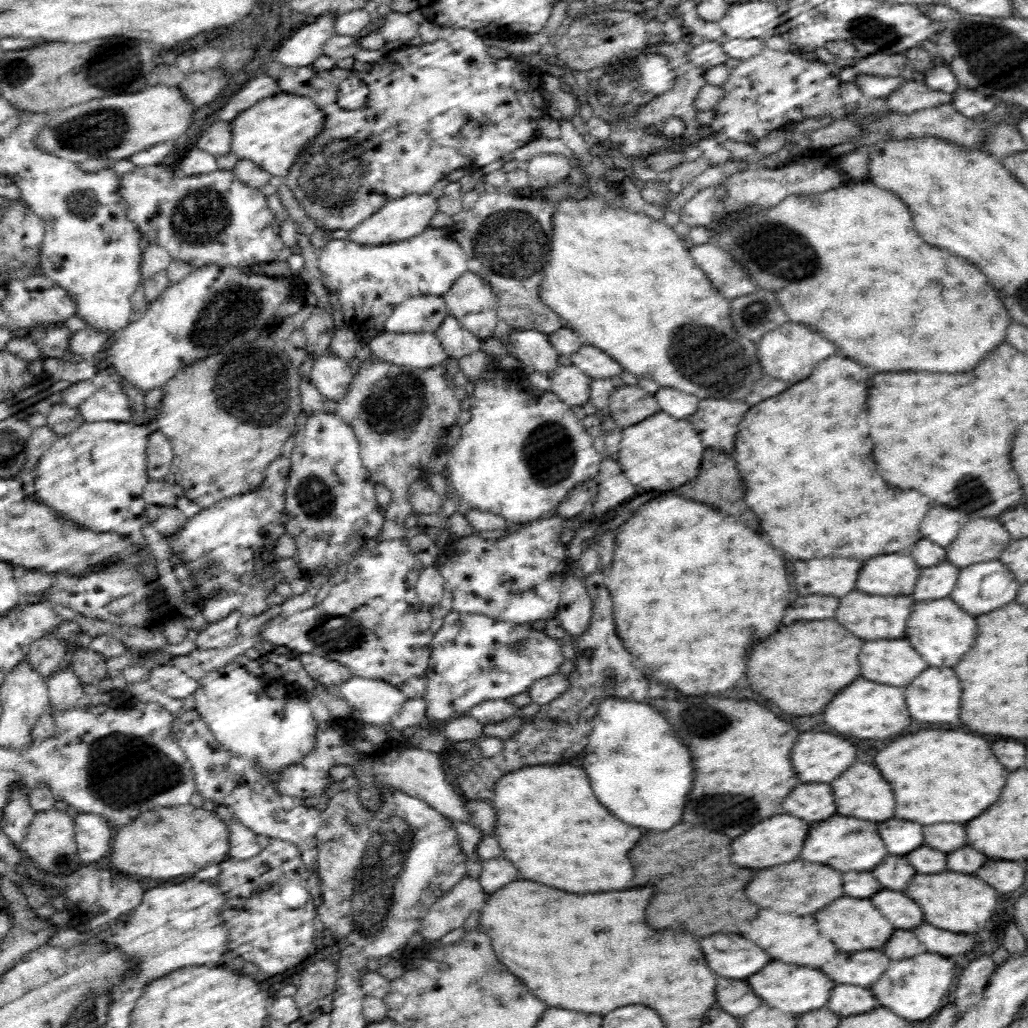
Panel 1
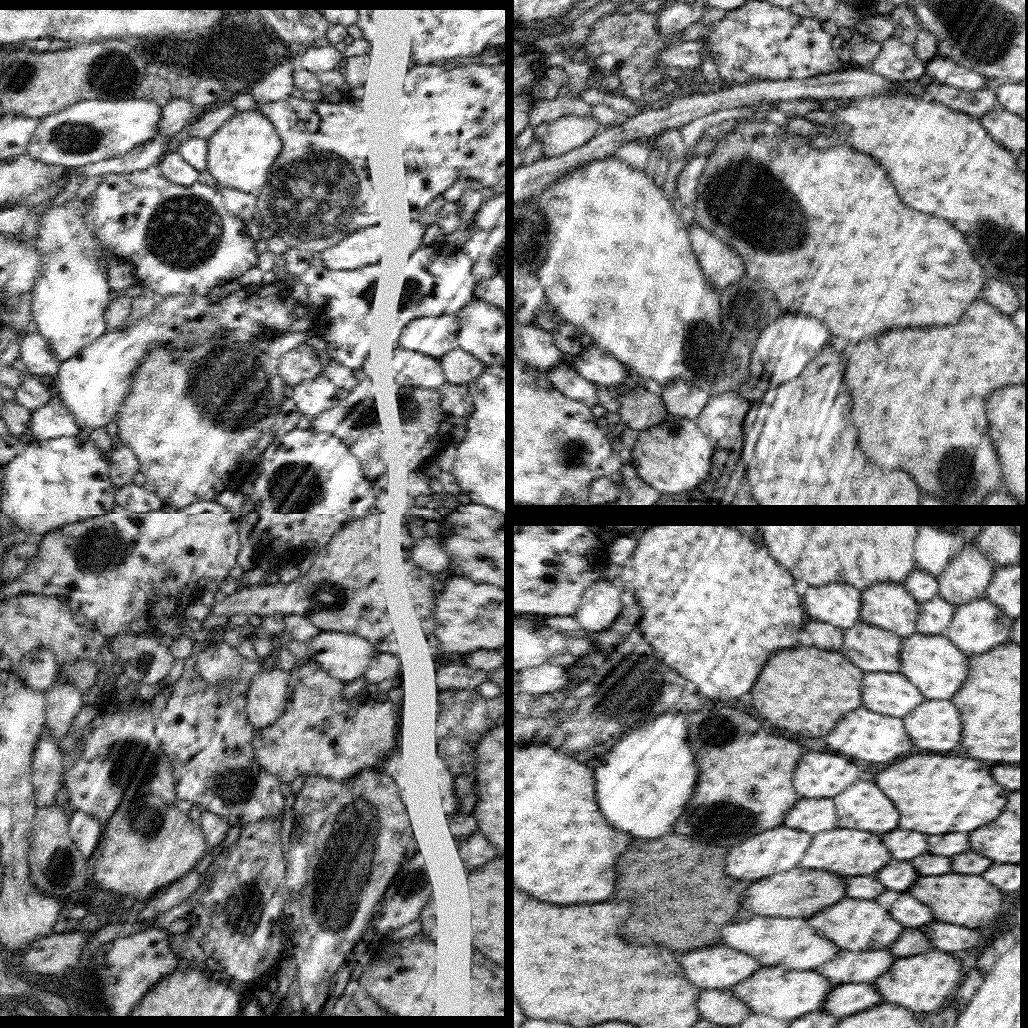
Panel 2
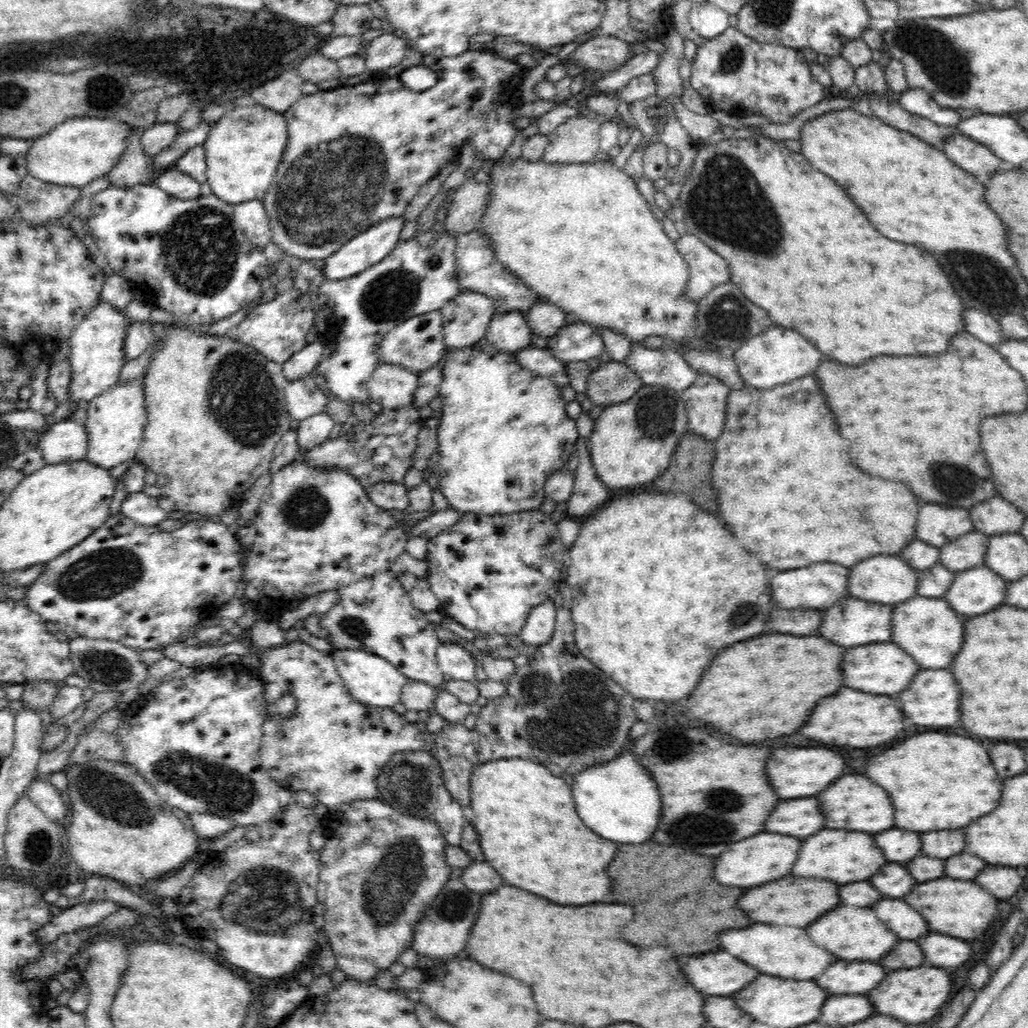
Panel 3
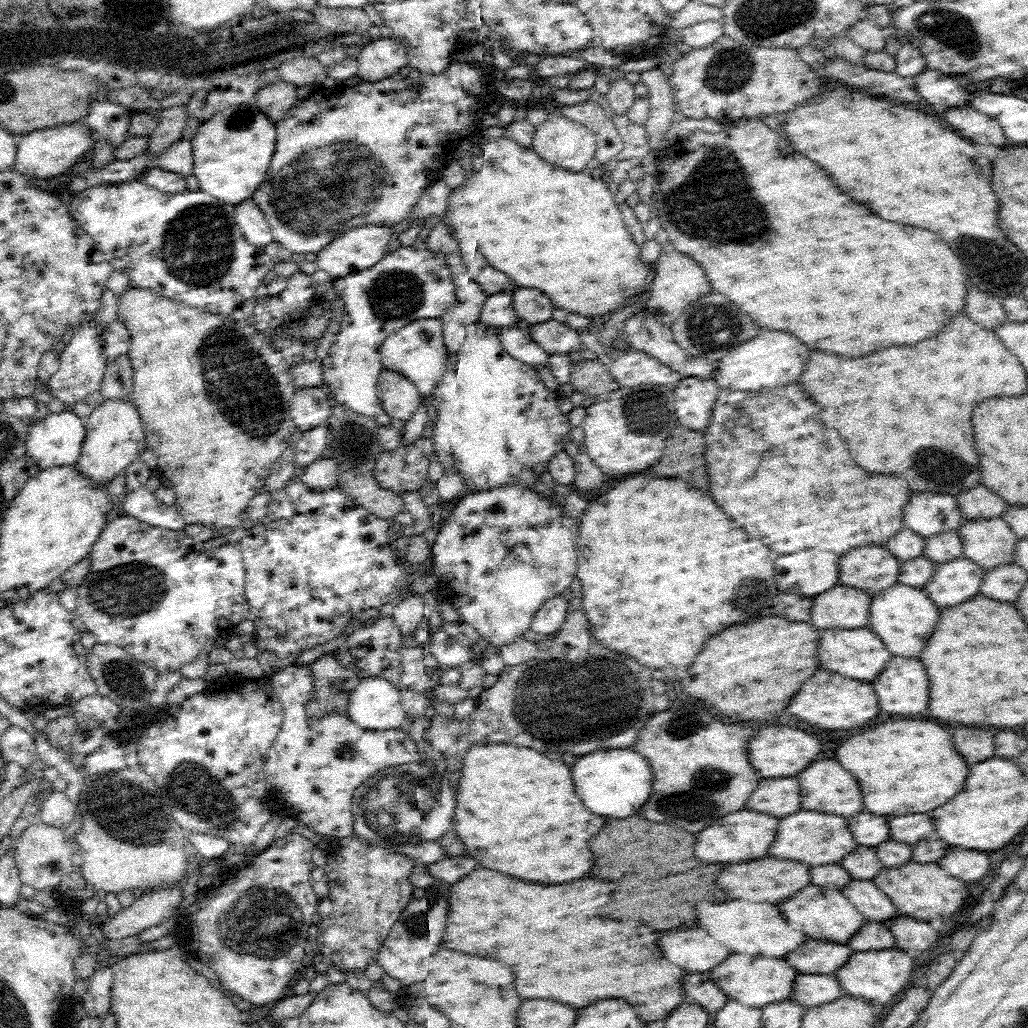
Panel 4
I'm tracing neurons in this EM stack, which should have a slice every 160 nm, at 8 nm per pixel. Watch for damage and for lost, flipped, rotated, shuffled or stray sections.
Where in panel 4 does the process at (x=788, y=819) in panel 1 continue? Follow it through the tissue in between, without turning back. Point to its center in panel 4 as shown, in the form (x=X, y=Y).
(x=743, y=836)

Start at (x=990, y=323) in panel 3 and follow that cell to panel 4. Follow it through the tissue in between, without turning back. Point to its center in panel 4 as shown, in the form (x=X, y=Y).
(x=987, y=311)

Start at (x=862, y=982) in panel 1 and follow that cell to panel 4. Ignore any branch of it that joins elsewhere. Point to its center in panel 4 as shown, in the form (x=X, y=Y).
(x=815, y=957)

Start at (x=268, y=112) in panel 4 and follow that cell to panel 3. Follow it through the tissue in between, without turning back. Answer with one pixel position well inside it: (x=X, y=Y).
(x=279, y=95)

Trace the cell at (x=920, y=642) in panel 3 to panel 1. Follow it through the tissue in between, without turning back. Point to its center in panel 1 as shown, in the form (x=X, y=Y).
(x=939, y=631)

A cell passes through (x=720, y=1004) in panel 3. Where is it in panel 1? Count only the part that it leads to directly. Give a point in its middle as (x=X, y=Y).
(x=734, y=996)

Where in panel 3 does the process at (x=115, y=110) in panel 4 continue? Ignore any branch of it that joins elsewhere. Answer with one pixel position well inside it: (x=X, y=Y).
(x=131, y=169)

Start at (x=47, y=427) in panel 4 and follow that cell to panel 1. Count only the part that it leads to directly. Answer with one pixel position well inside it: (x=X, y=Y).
(x=109, y=404)

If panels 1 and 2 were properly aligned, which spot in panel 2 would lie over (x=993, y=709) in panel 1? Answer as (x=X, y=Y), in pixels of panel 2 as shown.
(x=1004, y=738)

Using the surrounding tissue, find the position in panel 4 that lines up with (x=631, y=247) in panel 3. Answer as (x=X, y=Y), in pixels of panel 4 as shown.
(x=620, y=254)

